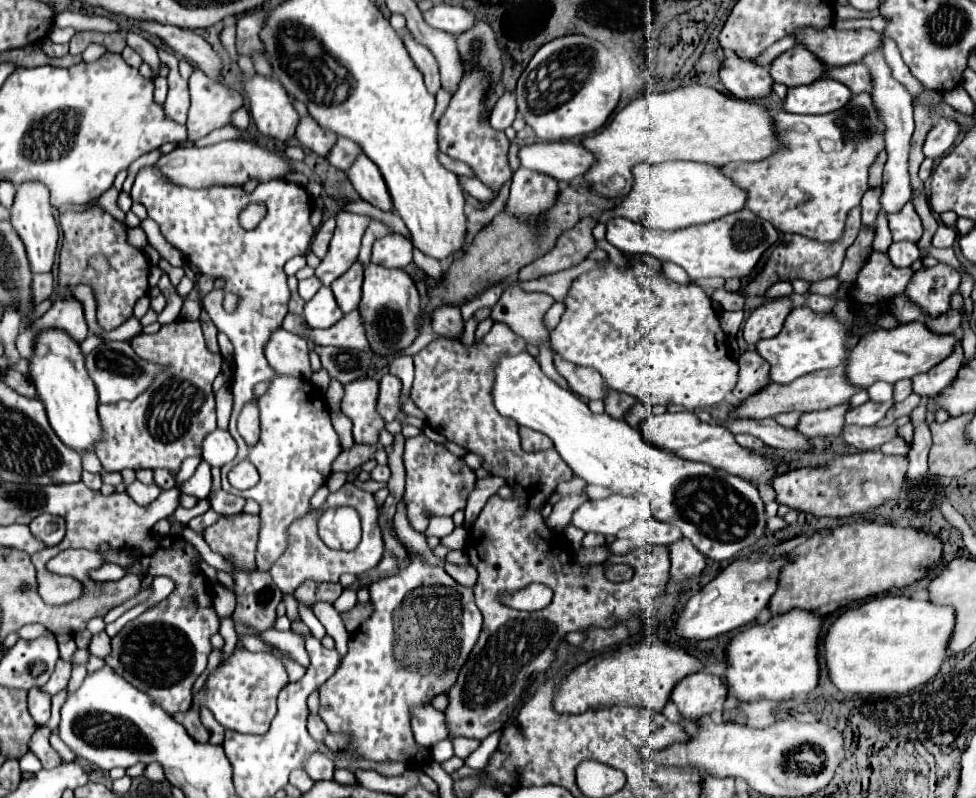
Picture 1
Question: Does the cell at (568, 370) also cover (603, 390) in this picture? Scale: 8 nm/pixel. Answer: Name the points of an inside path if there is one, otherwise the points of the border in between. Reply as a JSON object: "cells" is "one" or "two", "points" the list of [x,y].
{"cells":"one","points":[[589,391]]}

